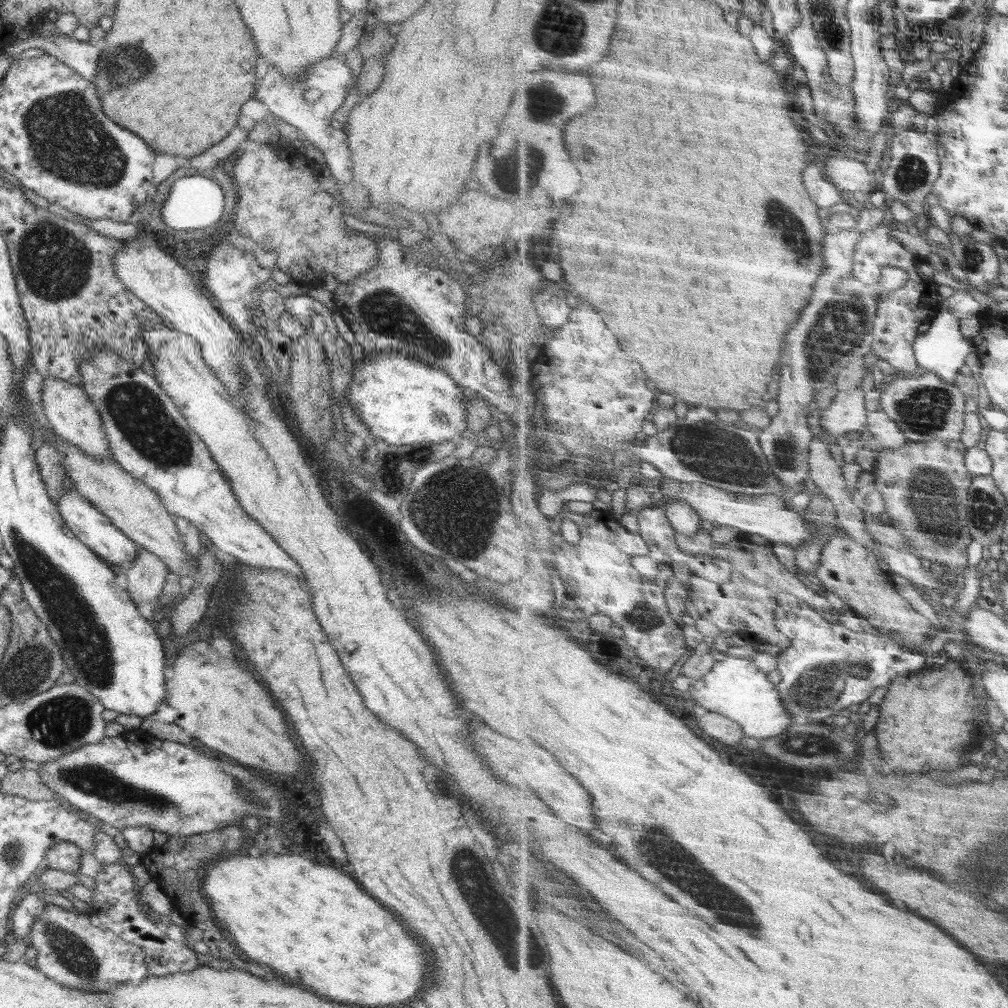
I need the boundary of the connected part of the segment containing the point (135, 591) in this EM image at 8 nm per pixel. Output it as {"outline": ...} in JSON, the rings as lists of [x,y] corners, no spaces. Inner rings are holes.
{"outline":[[[140,547],[138,555],[134,557],[132,564],[125,570],[129,598],[134,602],[151,602],[162,596],[162,590],[166,581],[169,568],[154,553]]]}

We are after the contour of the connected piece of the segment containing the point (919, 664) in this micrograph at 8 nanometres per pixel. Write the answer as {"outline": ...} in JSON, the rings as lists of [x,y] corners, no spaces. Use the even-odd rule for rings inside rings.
{"outline":[[[779,593],[779,608],[776,611],[778,628],[788,635],[792,644],[780,656],[778,670],[782,681],[778,685],[786,709],[794,715],[798,724],[814,724],[826,720],[828,716],[836,716],[840,710],[850,708],[853,704],[866,702],[878,688],[889,686],[894,679],[905,673],[912,673],[926,668],[928,657],[921,648],[907,645],[892,634],[878,630],[854,632],[841,622],[830,622],[827,618],[811,608],[805,600],[790,593]]]}

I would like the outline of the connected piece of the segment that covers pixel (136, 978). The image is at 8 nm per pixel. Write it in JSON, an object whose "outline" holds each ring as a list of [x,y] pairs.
{"outline":[[[48,904],[46,912],[30,924],[28,940],[36,951],[38,971],[48,978],[80,992],[112,992],[124,982],[140,984],[151,976],[145,962],[145,951],[136,944],[125,942],[110,930],[102,930],[90,923],[85,913],[69,911],[55,904]]]}

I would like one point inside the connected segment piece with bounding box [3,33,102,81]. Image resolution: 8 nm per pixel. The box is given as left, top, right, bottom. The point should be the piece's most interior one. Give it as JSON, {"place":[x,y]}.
{"place":[84,57]}

